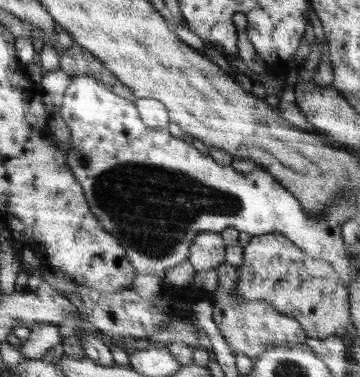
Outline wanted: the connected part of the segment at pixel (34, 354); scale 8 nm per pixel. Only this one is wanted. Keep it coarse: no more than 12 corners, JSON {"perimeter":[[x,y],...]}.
{"perimeter":[[40,322],[25,342],[16,343],[26,359],[42,359],[64,336],[56,322]]}

